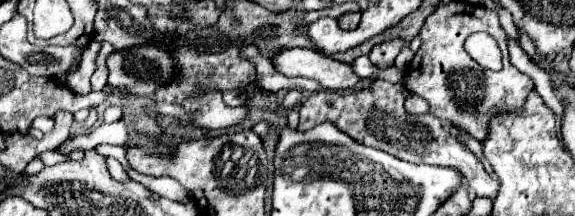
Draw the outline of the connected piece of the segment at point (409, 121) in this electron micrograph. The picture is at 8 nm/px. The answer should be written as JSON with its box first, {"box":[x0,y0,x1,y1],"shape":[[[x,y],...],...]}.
{"box":[298,78,500,200],"shape":[[[382,78],[374,80],[370,84],[370,90],[368,88],[352,92],[320,90],[302,102],[298,130],[312,130],[312,126],[318,126],[320,122],[332,122],[352,140],[370,148],[384,150],[410,164],[434,164],[434,166],[456,168],[468,180],[468,186],[476,196],[486,196],[490,200],[496,200],[500,188],[498,178],[488,176],[482,162],[466,146],[462,146],[458,138],[454,138],[448,130],[444,130],[440,118],[432,114],[424,114],[418,118],[410,116],[404,110],[406,96],[408,92],[404,92],[402,84],[392,84]]]}

